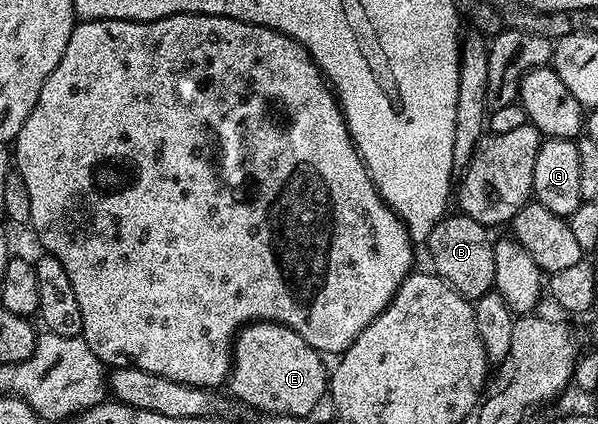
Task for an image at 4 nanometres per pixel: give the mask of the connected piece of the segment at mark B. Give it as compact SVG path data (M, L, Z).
M462 213L444 215L441 221L437 221L437 225L433 225L433 233L429 233L425 247L431 254L434 274L440 275L459 295L474 301L485 297L485 293L494 288L493 235L488 228L473 221L473 217Z

